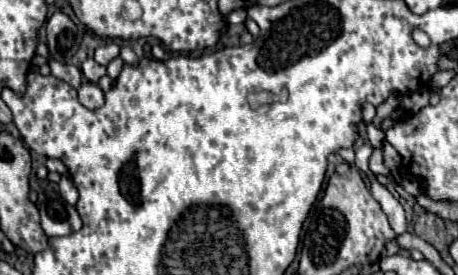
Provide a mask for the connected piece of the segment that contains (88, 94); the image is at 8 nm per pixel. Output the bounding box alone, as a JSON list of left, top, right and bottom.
[78,83,104,109]

